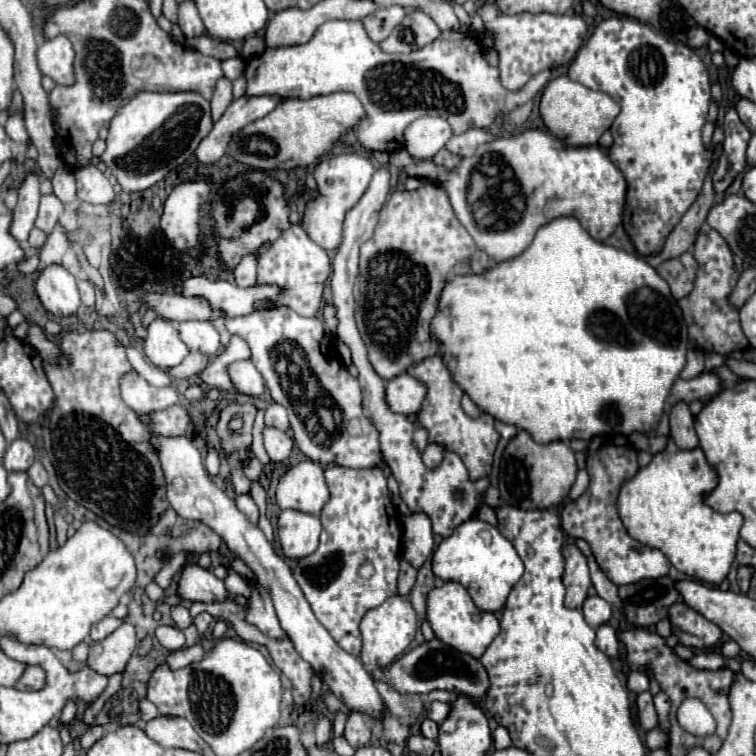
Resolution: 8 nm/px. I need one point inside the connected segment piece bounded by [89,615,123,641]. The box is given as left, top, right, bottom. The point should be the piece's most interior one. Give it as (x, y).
(106, 626)

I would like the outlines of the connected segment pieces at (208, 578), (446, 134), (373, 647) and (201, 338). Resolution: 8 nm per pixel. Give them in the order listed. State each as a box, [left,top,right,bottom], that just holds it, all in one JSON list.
[[177,563,227,603],[405,117,453,161],[361,595,417,667],[179,321,221,357]]

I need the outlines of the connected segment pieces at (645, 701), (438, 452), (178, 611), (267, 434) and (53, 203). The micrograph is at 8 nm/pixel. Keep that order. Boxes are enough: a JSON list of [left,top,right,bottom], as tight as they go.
[[637,691,657,733],[423,443,443,469],[171,607,193,629],[263,427,293,463],[35,195,63,233]]

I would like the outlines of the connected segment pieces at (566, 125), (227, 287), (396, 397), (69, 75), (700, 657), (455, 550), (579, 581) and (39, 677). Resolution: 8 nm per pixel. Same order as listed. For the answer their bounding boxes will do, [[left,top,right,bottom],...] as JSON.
[[539,75,619,145],[183,277,279,317],[385,373,425,415],[37,35,73,83],[689,651,725,669],[433,519,523,613],[563,545,591,609],[17,667,45,689]]

